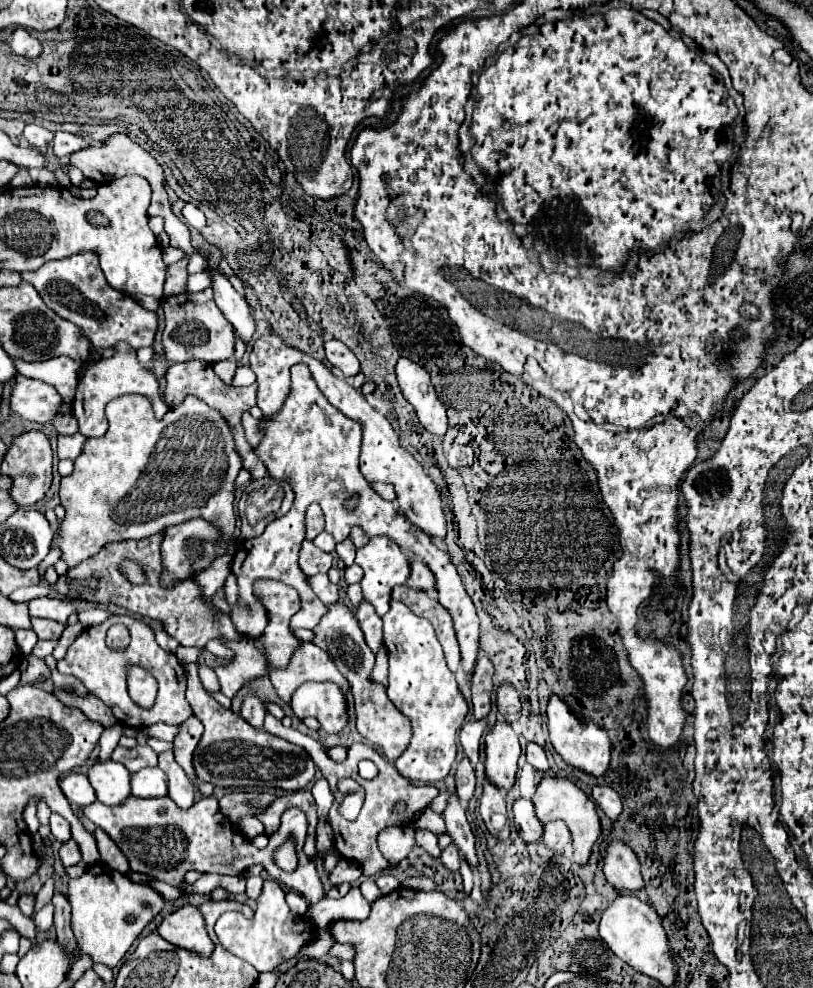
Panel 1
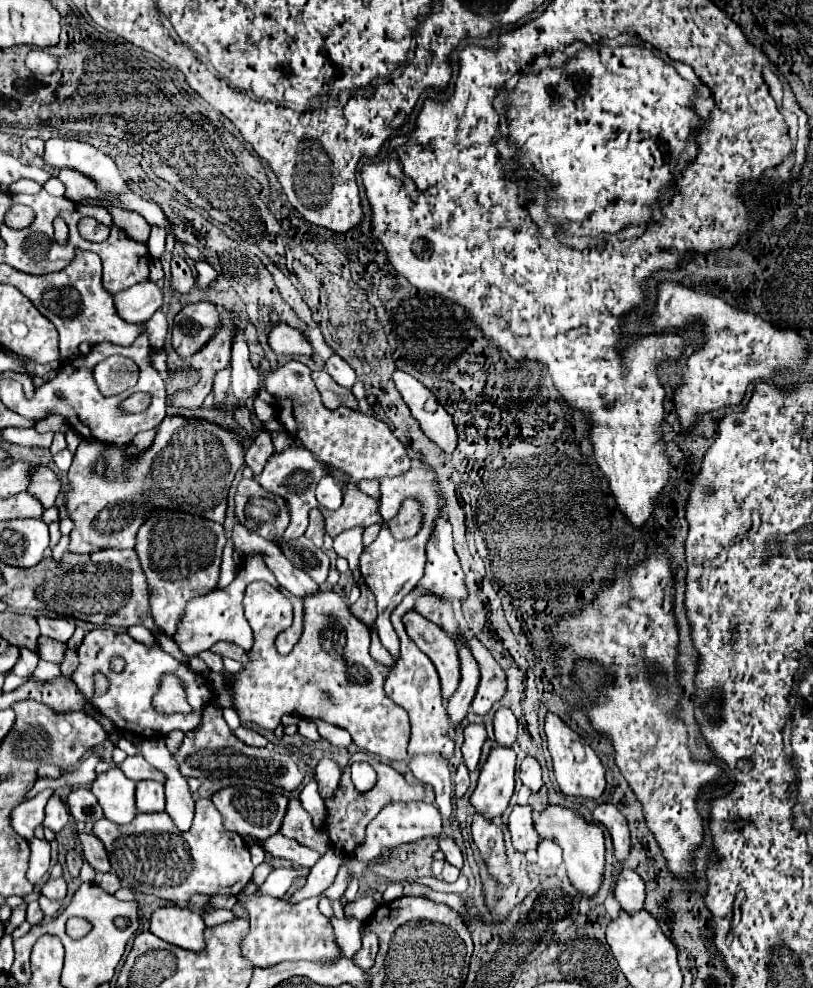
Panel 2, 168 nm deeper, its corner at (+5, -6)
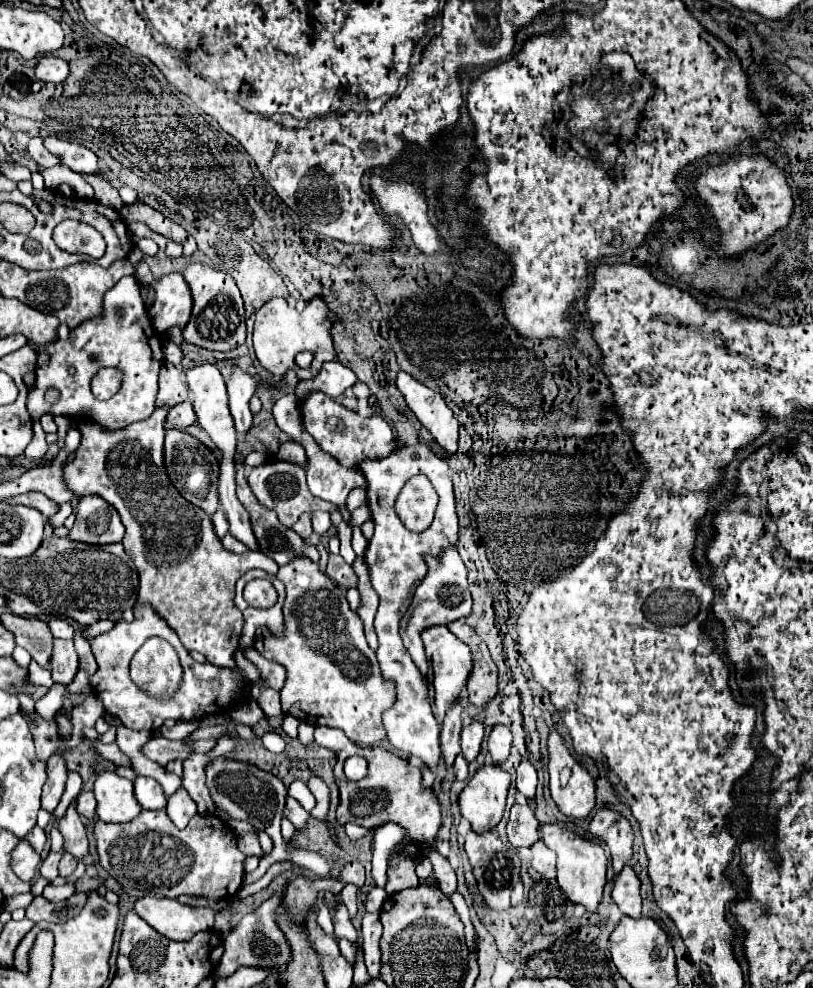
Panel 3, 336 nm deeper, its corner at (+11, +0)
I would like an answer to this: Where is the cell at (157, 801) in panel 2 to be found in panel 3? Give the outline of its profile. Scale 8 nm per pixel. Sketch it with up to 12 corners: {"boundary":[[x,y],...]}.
{"boundary":[[153,778],[135,780],[135,796],[145,810],[163,810],[167,796]]}

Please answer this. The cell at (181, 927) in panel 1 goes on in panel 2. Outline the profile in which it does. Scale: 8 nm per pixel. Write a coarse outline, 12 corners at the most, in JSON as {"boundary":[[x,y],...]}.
{"boundary":[[179,906],[151,916],[157,938],[185,950],[205,948],[203,918]]}

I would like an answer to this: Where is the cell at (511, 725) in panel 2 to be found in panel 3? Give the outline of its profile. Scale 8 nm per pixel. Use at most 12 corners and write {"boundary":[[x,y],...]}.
{"boundary":[[495,726],[489,736],[493,764],[501,766],[509,758],[511,730]]}

